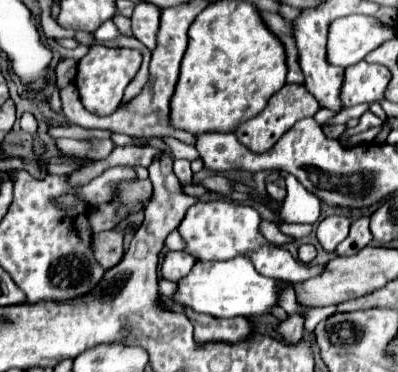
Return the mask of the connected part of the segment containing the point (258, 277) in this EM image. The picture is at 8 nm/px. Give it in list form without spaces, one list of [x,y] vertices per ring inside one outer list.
[[[238,256],[234,260],[194,264],[190,274],[178,282],[178,292],[174,302],[182,302],[196,312],[210,314],[214,318],[236,318],[236,316],[270,316],[270,312],[280,306],[282,284],[280,280],[266,278],[254,270],[250,260]]]

